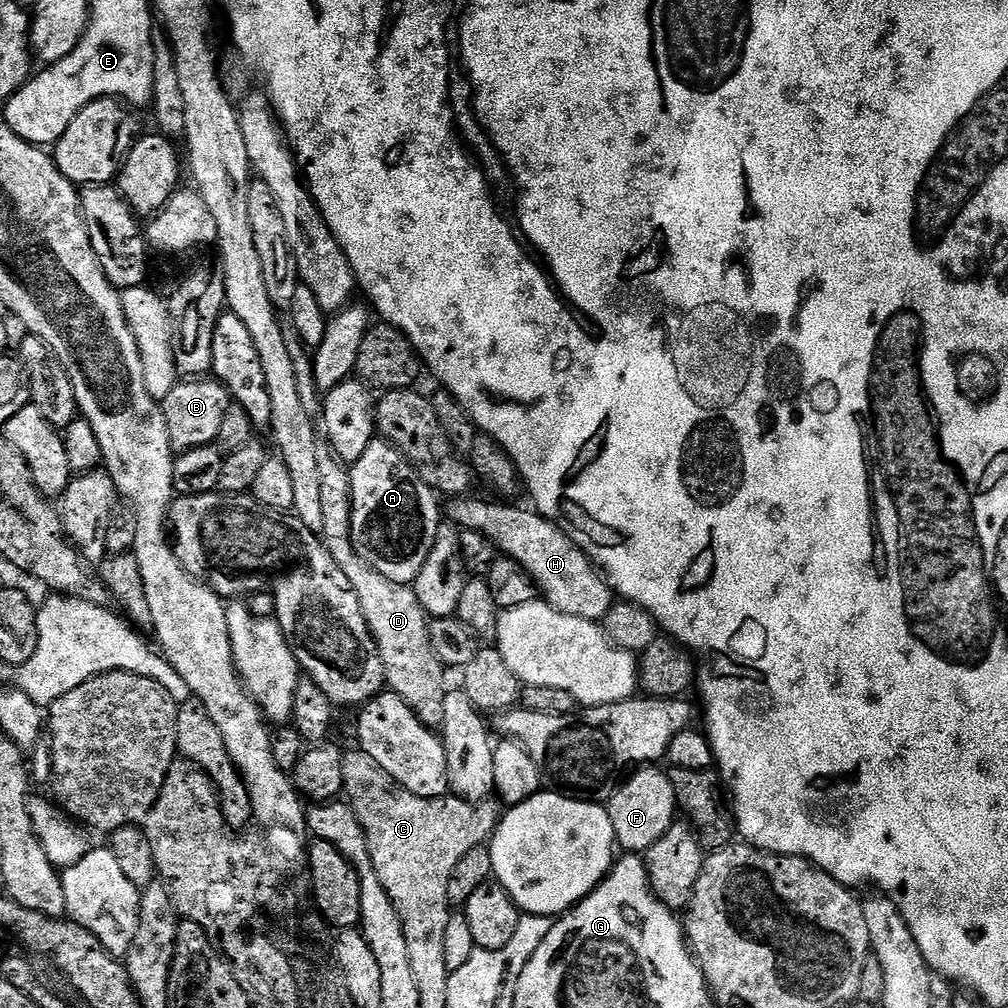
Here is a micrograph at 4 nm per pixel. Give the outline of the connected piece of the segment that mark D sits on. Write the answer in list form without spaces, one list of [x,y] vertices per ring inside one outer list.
[[[327,446],[318,448],[318,471],[320,475],[320,496],[322,501],[322,530],[318,533],[324,548],[338,562],[342,574],[356,590],[356,597],[362,606],[362,614],[372,631],[372,637],[384,663],[384,679],[387,687],[396,692],[414,710],[419,720],[433,730],[443,724],[446,694],[449,685],[444,685],[446,669],[438,654],[430,646],[430,617],[424,613],[414,590],[407,584],[390,582],[382,578],[352,548],[352,487],[350,472]]]

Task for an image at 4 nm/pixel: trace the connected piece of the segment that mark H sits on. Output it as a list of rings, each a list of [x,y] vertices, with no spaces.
[[[456,498],[451,501],[452,504],[449,506],[447,505],[446,512],[450,515],[451,523],[455,524],[457,528],[463,530],[469,528],[470,530],[478,530],[478,534],[486,534],[486,538],[490,538],[492,543],[496,545],[497,549],[505,557],[511,558],[512,560],[518,562],[526,571],[530,574],[530,578],[534,583],[536,583],[539,595],[542,597],[545,604],[549,604],[554,610],[558,610],[562,614],[574,614],[574,618],[586,618],[587,620],[595,620],[597,622],[603,621],[604,615],[608,613],[610,609],[612,609],[612,605],[614,603],[614,593],[612,590],[612,585],[608,583],[605,575],[603,572],[600,571],[599,568],[596,567],[595,564],[592,563],[587,554],[579,548],[579,546],[574,543],[574,541],[569,538],[569,536],[564,533],[556,524],[552,524],[549,520],[545,518],[545,516],[540,515],[539,512],[535,510],[529,510],[527,512],[524,508],[512,508],[516,507],[513,506],[511,503],[508,502],[495,502],[496,504],[491,504],[488,500],[472,500],[473,498]]]

